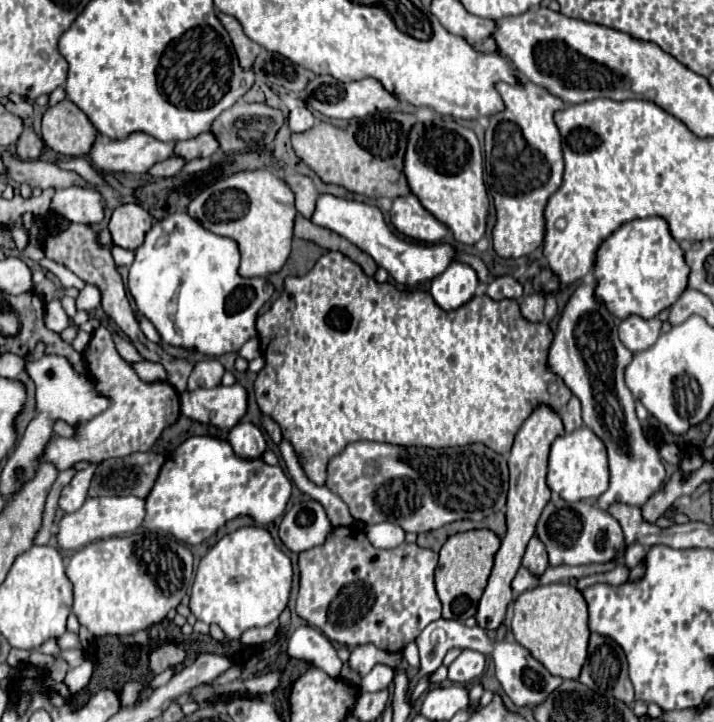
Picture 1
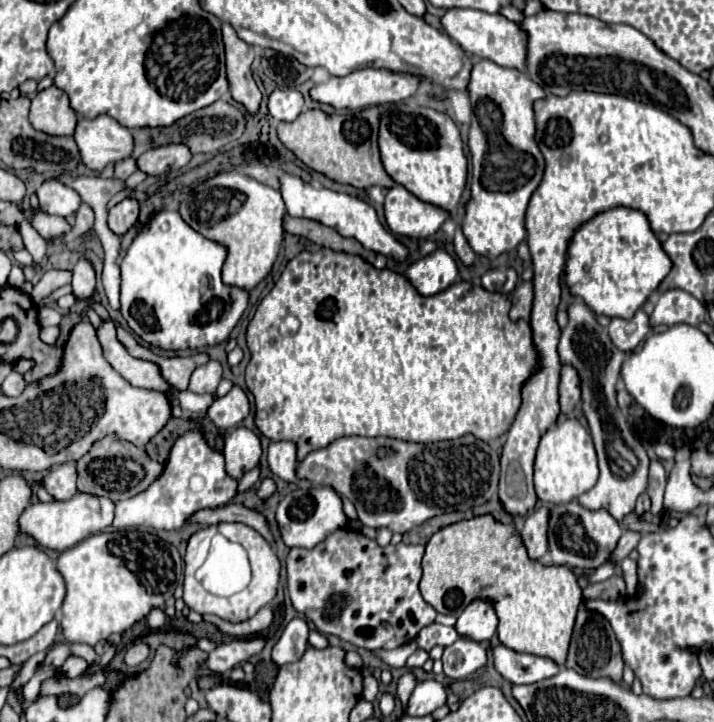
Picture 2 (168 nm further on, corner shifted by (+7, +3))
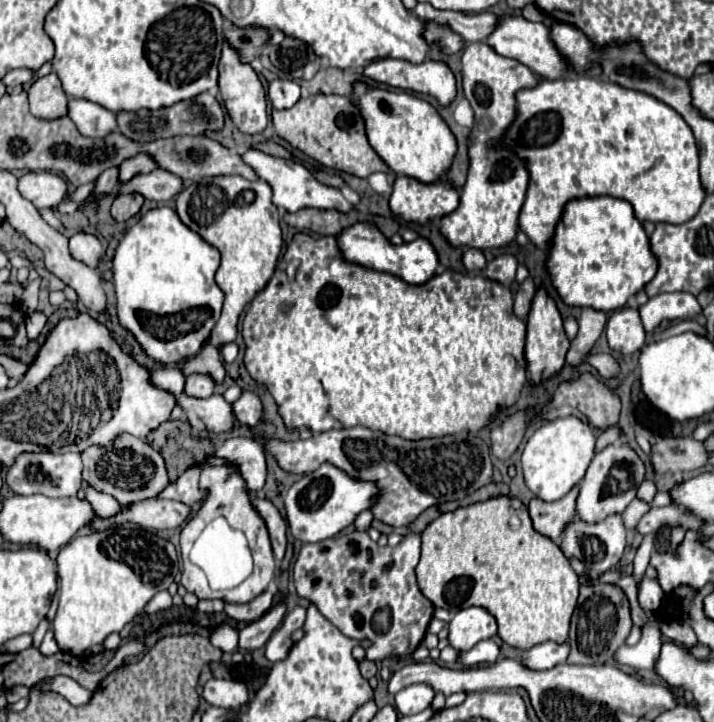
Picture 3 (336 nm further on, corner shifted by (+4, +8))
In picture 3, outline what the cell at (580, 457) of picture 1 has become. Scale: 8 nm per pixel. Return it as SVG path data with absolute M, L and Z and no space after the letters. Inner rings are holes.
M577 417L553 419L539 427L523 451L523 473L527 487L543 501L557 501L579 485L595 455L595 433Z

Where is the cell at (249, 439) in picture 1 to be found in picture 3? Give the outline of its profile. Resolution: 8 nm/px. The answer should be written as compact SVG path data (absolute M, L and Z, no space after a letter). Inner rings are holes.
M243 435L229 437L217 449L215 455L231 461L231 465L237 467L239 475L247 483L247 489L259 491L263 487L267 465L265 465L265 451L259 441L255 441L253 437L243 437Z

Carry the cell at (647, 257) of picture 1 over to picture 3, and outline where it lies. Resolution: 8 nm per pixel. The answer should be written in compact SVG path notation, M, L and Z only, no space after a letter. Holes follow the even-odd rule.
M585 197L567 203L551 241L547 267L555 289L567 305L593 307L597 311L615 311L621 309L629 297L639 293L655 277L659 261L651 251L651 243L641 221L635 217L633 207L627 201L615 197Z

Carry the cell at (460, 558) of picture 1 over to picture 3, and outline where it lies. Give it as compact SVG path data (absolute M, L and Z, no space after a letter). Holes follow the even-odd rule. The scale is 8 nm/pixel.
M495 497L483 503L461 507L451 513L439 515L421 533L421 561L417 565L417 583L421 593L435 605L449 613L457 613L471 605L485 607L497 619L497 635L511 647L529 649L539 643L555 641L565 643L569 633L569 621L579 597L579 577L571 569L571 563L563 557L563 551L549 539L533 531L527 507L515 497ZM517 515L521 519L519 529L511 529L509 519Z

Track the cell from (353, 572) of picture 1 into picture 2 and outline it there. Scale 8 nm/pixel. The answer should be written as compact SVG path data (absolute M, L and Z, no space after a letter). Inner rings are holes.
M350 528L336 530L324 542L314 548L292 548L286 558L288 568L288 592L292 606L314 622L318 632L334 634L340 640L346 640L358 648L396 648L406 642L412 642L416 634L434 622L436 610L424 602L418 582L422 578L422 562L424 546L422 544L388 544L386 548L378 546L374 540L366 538L360 532Z

